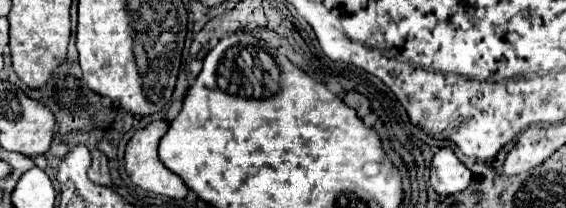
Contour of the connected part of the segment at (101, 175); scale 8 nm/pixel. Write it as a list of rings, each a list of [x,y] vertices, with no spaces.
[[[99,149],[91,151],[91,157],[93,157],[93,163],[91,163],[91,169],[89,169],[89,179],[99,183],[99,185],[111,185],[107,157]]]

